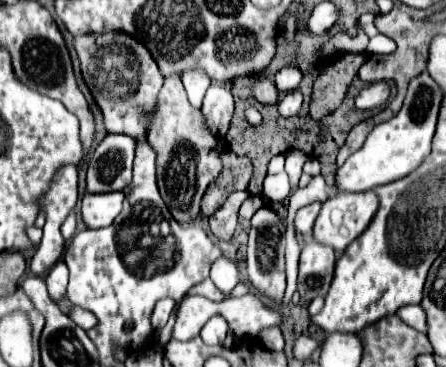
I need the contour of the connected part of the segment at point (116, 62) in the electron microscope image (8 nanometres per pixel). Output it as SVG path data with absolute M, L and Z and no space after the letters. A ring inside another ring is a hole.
M107 32L107 34L85 34L75 38L75 50L81 60L81 72L83 78L95 96L103 116L105 116L105 128L109 134L129 134L135 140L147 138L147 122L143 120L143 112L151 110L157 102L157 94L163 86L163 76L141 42L137 42L131 36L125 36L125 32Z

